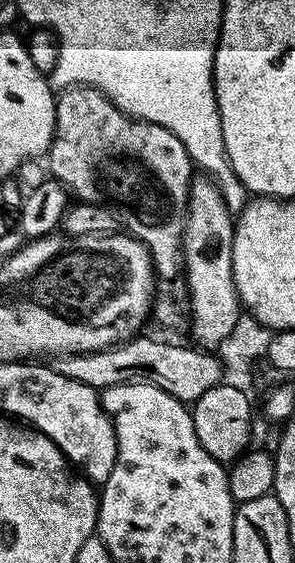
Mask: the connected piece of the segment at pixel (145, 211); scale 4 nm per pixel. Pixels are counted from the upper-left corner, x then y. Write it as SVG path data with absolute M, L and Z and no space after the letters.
M71 86L69 90L59 91L56 100L56 131L52 137L52 145L46 155L46 161L48 161L49 168L52 169L51 177L55 181L61 182L73 199L82 202L107 204L118 211L119 225L146 247L148 253L152 255L155 277L159 281L160 278L164 281L161 286L159 283L154 294L154 314L156 310L157 320L164 326L180 326L183 322L185 325L189 321L190 311L188 308L188 288L181 274L184 269L184 229L186 228L186 216L188 215L188 193L194 177L194 163L191 156L186 152L182 140L178 140L178 136L174 136L174 132L170 132L158 124L141 122L128 114L124 114L109 98L102 92L95 90L93 86Z

